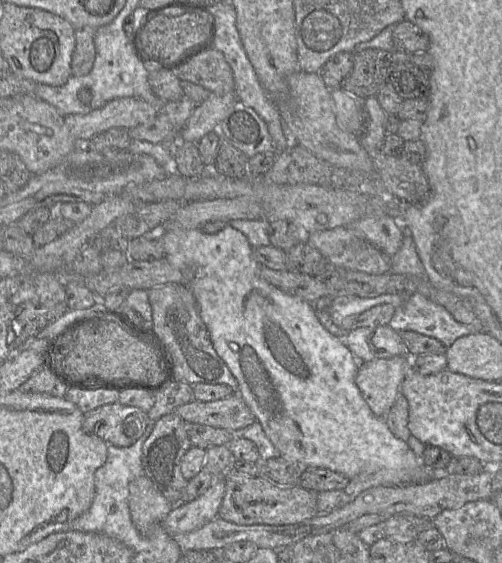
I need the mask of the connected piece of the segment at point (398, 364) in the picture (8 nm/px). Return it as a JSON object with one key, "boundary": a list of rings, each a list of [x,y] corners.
{"boundary":[[[398,355],[360,362],[355,383],[376,416],[385,417],[393,406],[400,393],[409,359],[409,356]]]}

